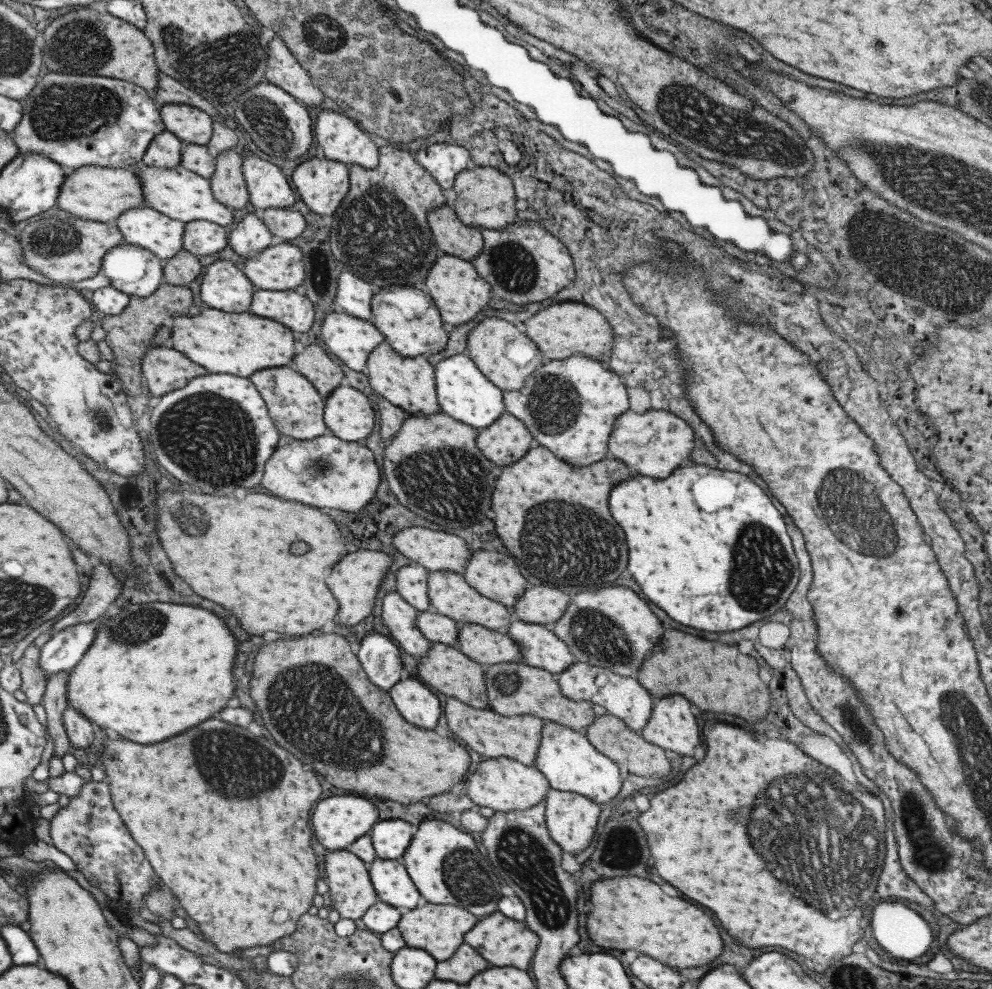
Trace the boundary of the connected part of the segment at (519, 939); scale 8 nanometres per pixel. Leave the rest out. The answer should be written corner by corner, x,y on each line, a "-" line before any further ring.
493,912
491,916
487,915
485,920
477,922
463,938
465,944
473,946
473,950
477,950
487,962
491,962
493,966
513,966
519,970
525,970
529,966
529,960
535,952
537,946
537,936
525,928
523,922
505,918
499,912

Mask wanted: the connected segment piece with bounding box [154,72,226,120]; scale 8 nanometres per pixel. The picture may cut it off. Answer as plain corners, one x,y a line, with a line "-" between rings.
158,72
157,84
155,89
155,100
158,105
169,103
185,104
192,106
208,114
211,118
217,120
226,120
222,111
216,111
211,102
203,99
202,96
195,94
192,90
183,87
174,78

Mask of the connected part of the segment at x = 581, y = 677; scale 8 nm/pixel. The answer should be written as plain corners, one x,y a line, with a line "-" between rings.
574,662
555,676
559,690
569,700
585,700
603,706
609,715
625,723
631,731
640,732
649,720
653,697
636,681
634,676
613,674
612,670
590,666
585,662

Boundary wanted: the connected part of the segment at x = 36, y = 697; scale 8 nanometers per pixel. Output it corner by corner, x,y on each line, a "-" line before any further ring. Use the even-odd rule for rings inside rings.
29,645
19,657
22,680
20,691
26,696
26,702
34,705
40,704
46,685
46,678
37,664
39,651
37,646

